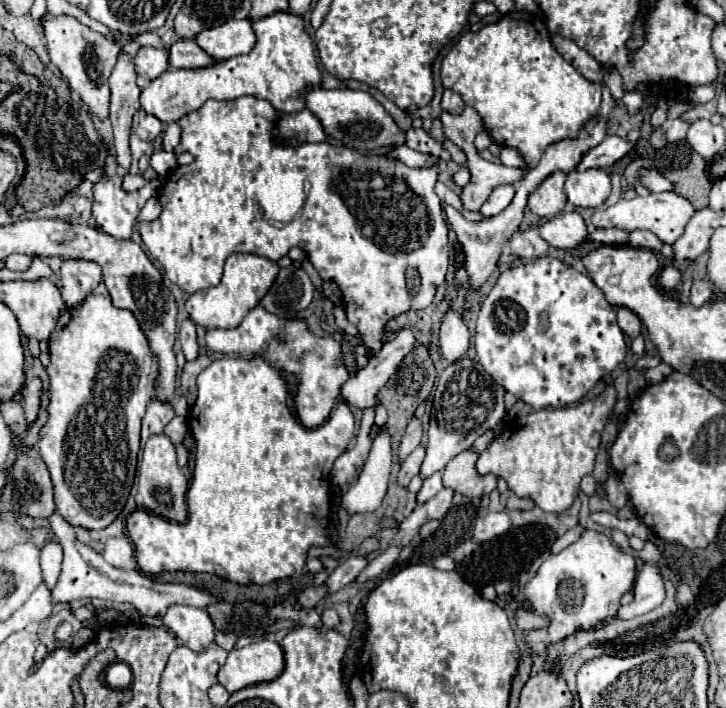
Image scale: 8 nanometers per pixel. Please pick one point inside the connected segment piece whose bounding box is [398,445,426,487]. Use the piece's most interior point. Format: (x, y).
(411, 466)

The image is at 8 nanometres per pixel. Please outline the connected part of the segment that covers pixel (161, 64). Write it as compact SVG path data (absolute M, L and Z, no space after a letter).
M140 47L134 55L134 69L138 75L156 79L168 69L168 51L156 47Z

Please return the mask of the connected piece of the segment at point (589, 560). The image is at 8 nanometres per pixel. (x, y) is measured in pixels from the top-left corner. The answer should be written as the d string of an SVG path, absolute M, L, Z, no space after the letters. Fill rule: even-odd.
M584 531L582 537L564 551L550 555L534 579L524 587L526 599L538 615L550 617L548 631L526 631L524 639L532 653L542 653L548 645L570 637L578 629L592 629L600 621L612 617L620 605L620 597L634 587L636 561L630 553L616 547L604 533Z

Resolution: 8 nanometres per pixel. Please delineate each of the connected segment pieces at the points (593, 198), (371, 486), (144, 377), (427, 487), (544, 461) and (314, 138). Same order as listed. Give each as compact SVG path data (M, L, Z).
M588 169L584 173L570 171L564 191L576 207L598 207L610 195L610 175L604 169Z
M378 403L376 407L378 433L374 437L374 445L358 475L358 481L342 497L342 509L346 509L348 515L372 513L382 505L386 497L392 469L392 447L386 421L388 421L386 409Z
M90 293L78 307L60 313L50 335L50 363L46 365L46 373L50 379L48 419L40 429L36 447L52 475L56 509L74 527L104 529L120 515L134 485L140 421L146 405L152 401L156 357L152 355L136 317L128 309L114 307L106 295Z
M438 471L438 473L430 475L428 479L424 479L422 489L418 491L418 501L424 503L424 501L432 499L440 489L442 489L442 471Z
M608 385L604 393L574 407L542 409L526 417L512 419L504 431L480 455L478 473L494 473L508 481L518 497L530 497L538 507L550 513L566 511L580 491L580 479L594 469L594 457L600 445L600 433L616 403L616 389Z
M302 109L300 113L294 115L284 115L280 123L276 125L276 135L292 145L300 143L320 143L328 141L326 133L322 133L322 125L318 125L318 117L310 113L308 109Z

